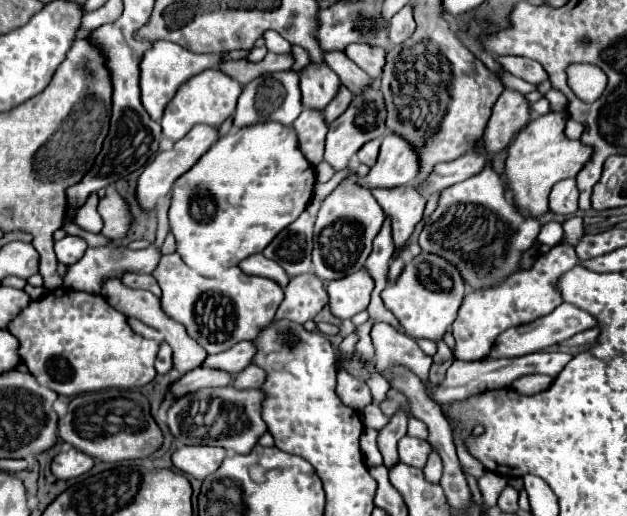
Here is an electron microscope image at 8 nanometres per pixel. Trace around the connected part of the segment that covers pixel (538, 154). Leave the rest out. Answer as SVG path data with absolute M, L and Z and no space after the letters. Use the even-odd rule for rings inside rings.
M549 112L545 116L533 118L509 144L505 176L507 176L507 192L515 208L525 218L537 218L549 210L547 198L551 188L565 178L575 178L577 172L591 160L591 146L581 144L579 140L569 140L563 134L567 116L565 112Z

